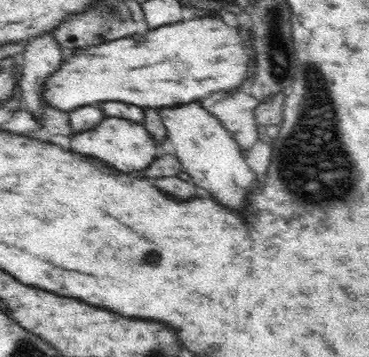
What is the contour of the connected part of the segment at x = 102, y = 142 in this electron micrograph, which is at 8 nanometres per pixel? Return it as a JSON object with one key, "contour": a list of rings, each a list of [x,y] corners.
{"contour":[[[105,117],[90,131],[74,132],[70,136],[71,147],[82,155],[93,156],[114,167],[118,172],[133,174],[147,169],[160,155],[160,147],[156,146],[150,132],[142,126],[127,119]]]}

